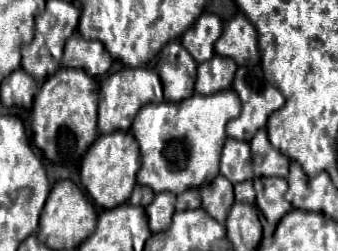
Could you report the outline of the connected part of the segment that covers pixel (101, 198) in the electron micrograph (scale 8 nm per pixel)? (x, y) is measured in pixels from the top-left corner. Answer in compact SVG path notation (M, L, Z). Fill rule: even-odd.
M115 131L111 135L99 135L83 157L81 183L99 207L111 209L129 201L139 167L141 167L139 145L135 143L135 137L131 133Z

